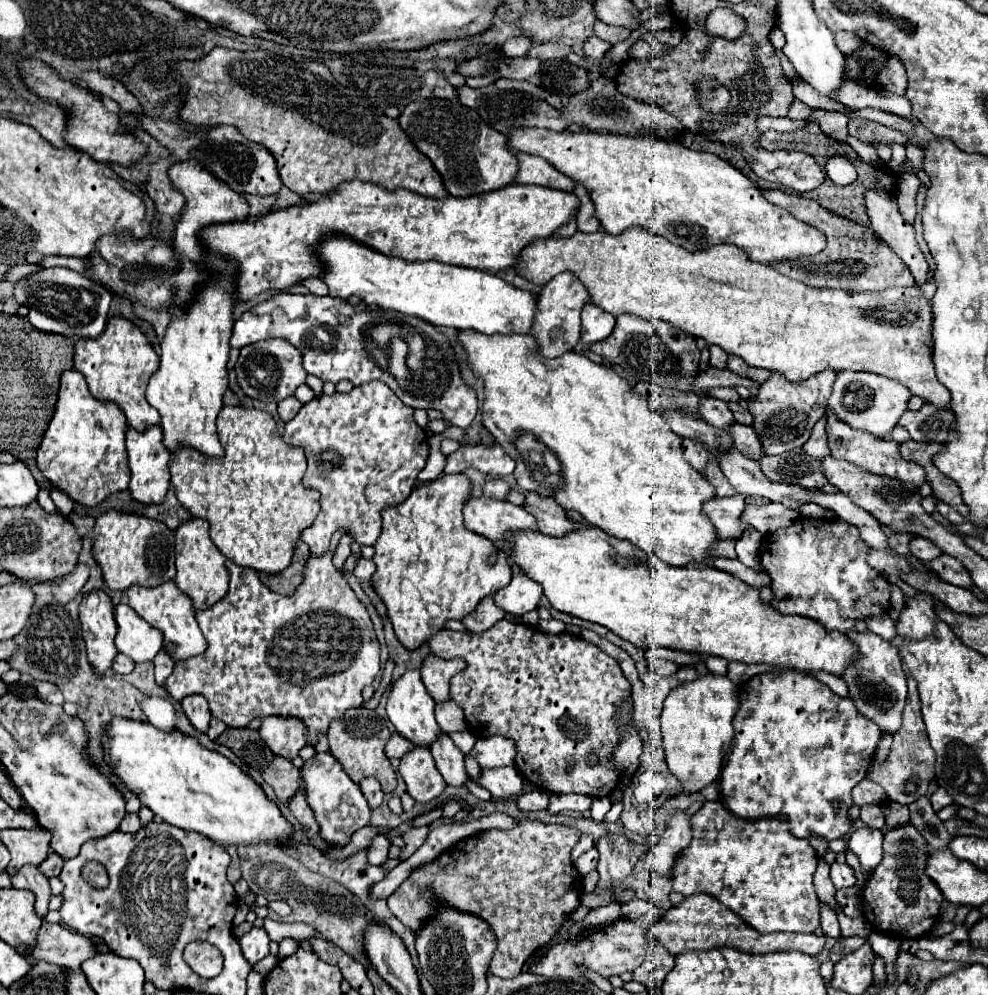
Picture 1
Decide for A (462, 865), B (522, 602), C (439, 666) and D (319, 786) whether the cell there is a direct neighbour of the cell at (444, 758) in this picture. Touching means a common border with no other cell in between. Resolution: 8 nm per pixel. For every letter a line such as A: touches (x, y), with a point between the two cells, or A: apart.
A: apart
B: apart
C: apart
D: apart

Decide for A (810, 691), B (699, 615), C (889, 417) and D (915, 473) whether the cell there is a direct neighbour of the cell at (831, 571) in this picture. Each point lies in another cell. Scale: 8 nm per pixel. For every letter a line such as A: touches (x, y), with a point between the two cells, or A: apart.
A: apart
B: touches (808, 617)
C: apart
D: apart

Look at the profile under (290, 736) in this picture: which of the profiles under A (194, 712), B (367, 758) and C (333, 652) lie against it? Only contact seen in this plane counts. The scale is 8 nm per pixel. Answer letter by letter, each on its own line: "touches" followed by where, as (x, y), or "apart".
A: apart
B: apart
C: touches (295, 718)

